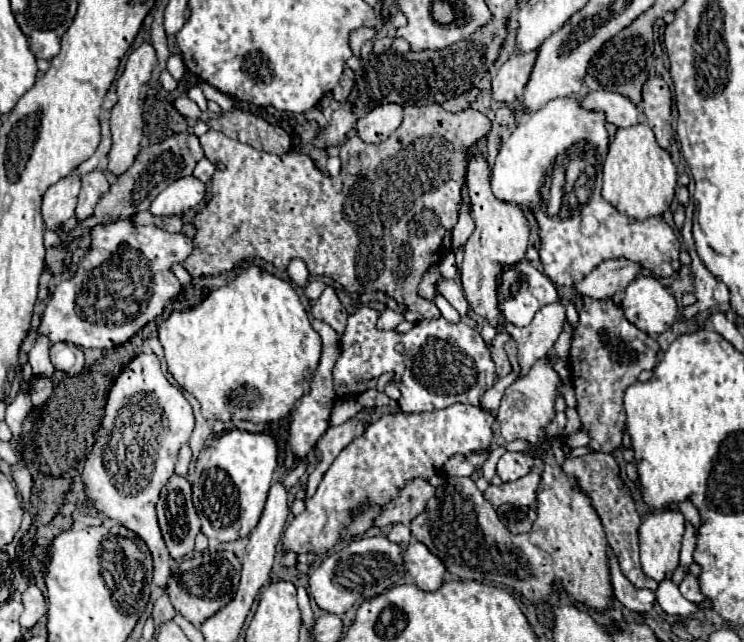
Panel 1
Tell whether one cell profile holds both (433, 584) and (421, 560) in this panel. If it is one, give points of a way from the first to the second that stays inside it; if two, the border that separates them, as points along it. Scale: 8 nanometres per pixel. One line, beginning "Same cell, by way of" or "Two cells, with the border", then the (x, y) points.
Same cell, by way of (423, 574)

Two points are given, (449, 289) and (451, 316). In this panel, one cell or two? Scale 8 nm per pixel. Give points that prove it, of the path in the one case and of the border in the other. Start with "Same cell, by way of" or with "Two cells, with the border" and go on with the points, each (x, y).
Two cells, with the border (437, 292), (456, 308), (461, 317)

